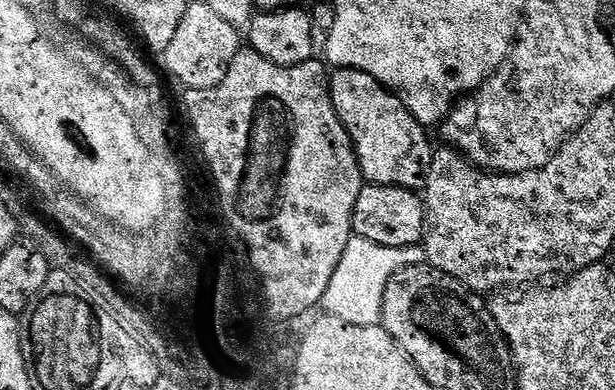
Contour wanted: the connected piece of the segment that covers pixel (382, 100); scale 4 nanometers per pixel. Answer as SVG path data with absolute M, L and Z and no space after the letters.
M353 67L335 70L329 78L329 91L335 111L352 139L365 182L371 186L413 190L416 185L416 127L423 124L410 113L403 98L376 77L371 77L364 70L356 70Z

